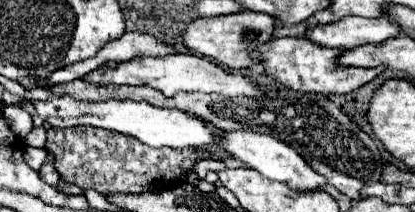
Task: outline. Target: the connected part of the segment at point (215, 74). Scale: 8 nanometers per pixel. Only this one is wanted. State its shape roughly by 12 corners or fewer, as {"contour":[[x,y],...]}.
{"contour":[[196,55],[134,57],[82,77],[150,85],[166,97],[262,97],[240,73]]}

